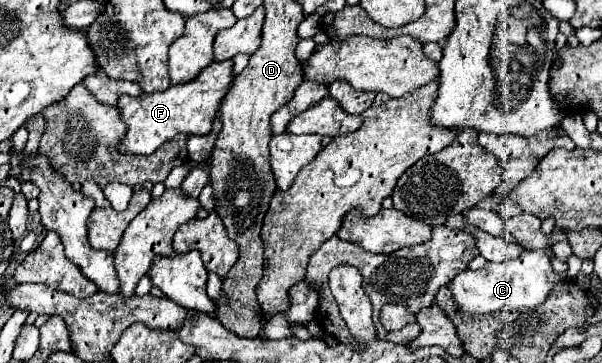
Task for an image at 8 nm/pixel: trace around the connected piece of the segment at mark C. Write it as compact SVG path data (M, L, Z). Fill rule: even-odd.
M551 247L529 251L525 249L517 259L509 259L503 263L487 263L479 271L463 271L451 283L449 289L453 291L453 299L465 313L495 313L495 311L519 311L519 309L533 309L541 305L549 291L557 283L567 281L567 273L555 273L551 267L553 251Z

